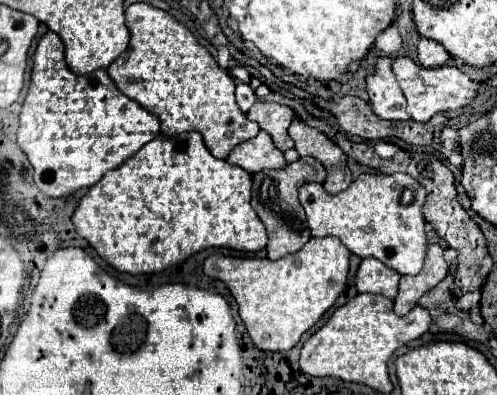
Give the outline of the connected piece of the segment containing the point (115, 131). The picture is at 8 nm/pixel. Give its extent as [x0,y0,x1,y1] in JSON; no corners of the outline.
[18,32,160,198]

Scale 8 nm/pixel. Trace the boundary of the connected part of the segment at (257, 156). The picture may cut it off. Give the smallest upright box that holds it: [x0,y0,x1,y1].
[226,130,288,174]

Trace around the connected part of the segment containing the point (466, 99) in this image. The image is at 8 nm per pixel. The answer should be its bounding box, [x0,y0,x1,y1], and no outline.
[394,58,478,122]

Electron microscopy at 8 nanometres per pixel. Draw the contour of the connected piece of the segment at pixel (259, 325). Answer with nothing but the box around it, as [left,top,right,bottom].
[204,238,350,352]

